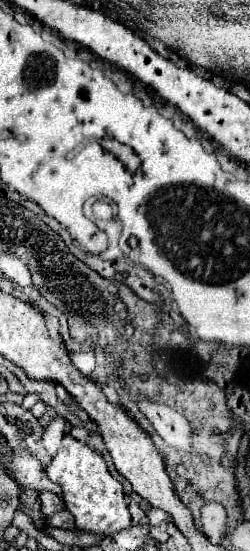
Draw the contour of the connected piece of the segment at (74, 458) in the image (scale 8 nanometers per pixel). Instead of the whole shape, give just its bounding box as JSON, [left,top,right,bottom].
[46,435,130,535]

